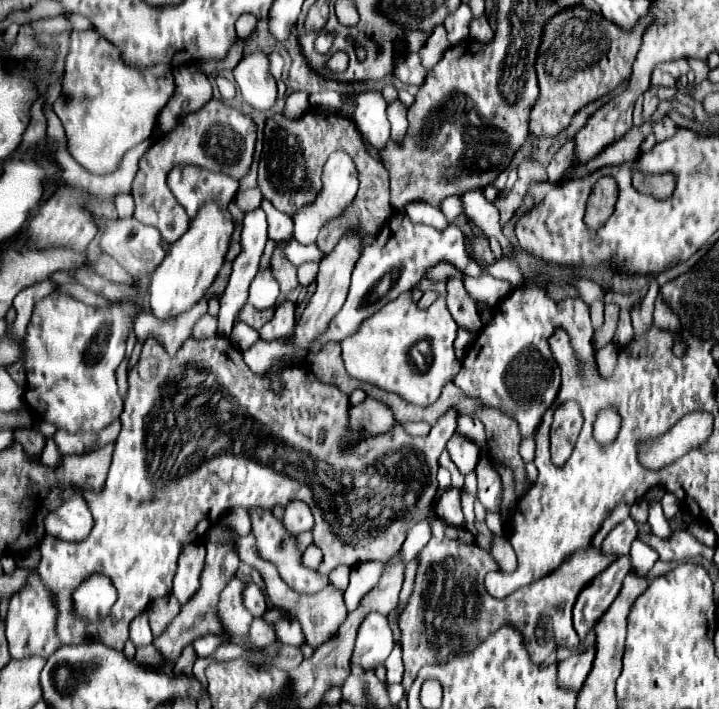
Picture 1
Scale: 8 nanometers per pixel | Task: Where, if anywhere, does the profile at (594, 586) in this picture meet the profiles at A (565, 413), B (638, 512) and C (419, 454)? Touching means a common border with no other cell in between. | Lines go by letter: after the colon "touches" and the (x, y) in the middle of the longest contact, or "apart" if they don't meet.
A: apart
B: apart
C: apart

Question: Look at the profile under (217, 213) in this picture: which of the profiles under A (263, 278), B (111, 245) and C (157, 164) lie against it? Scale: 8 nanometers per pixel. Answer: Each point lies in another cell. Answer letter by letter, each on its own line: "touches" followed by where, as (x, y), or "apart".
A: apart
B: touches (162, 261)
C: touches (181, 235)

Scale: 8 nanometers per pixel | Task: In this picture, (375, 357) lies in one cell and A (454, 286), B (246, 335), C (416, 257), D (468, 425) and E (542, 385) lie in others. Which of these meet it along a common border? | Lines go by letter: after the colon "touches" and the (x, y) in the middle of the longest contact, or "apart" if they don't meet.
A: touches (450, 314)
B: apart
C: touches (372, 315)
D: apart
E: touches (458, 372)

